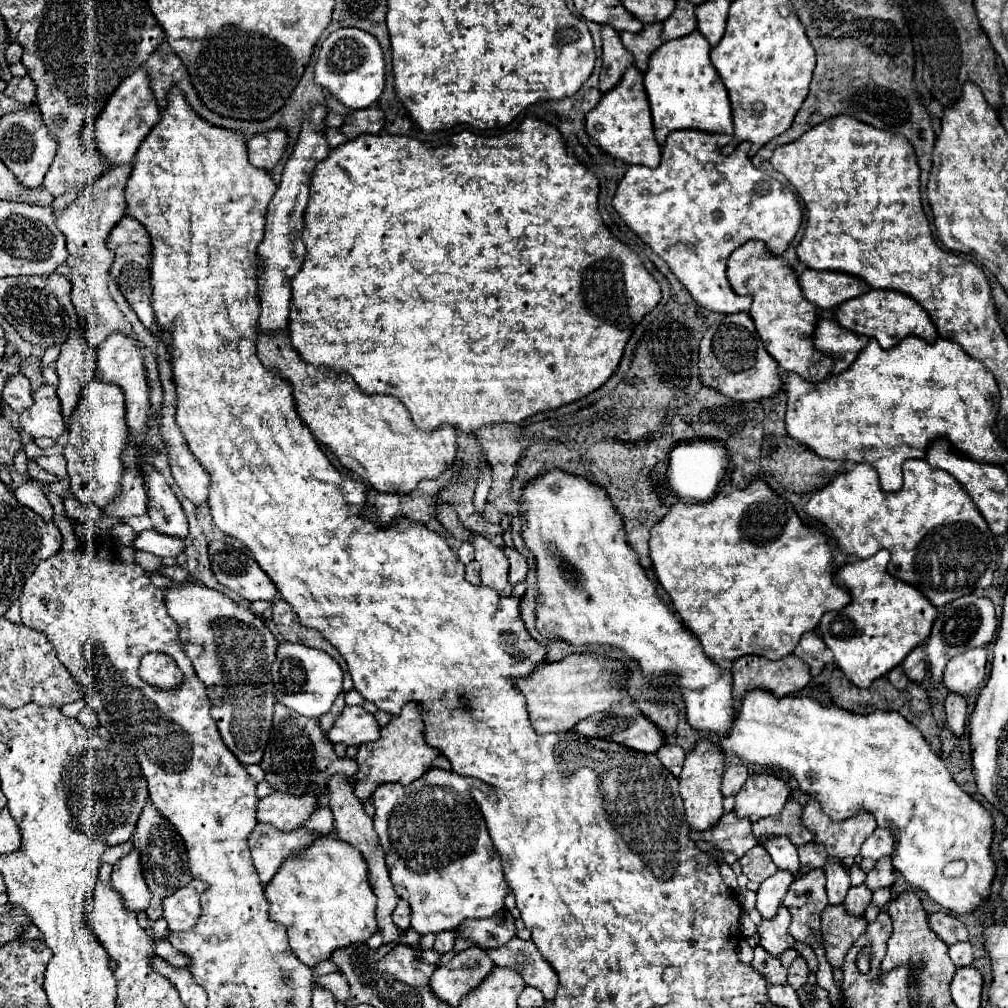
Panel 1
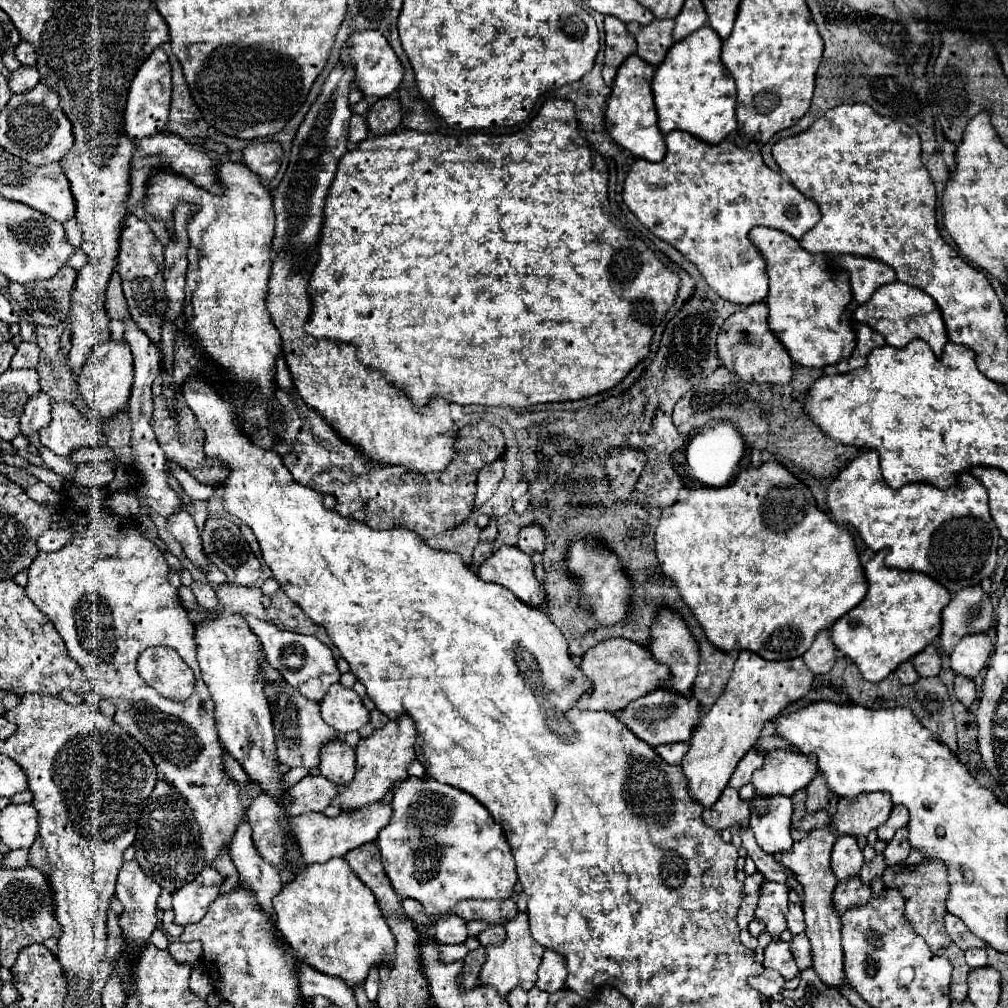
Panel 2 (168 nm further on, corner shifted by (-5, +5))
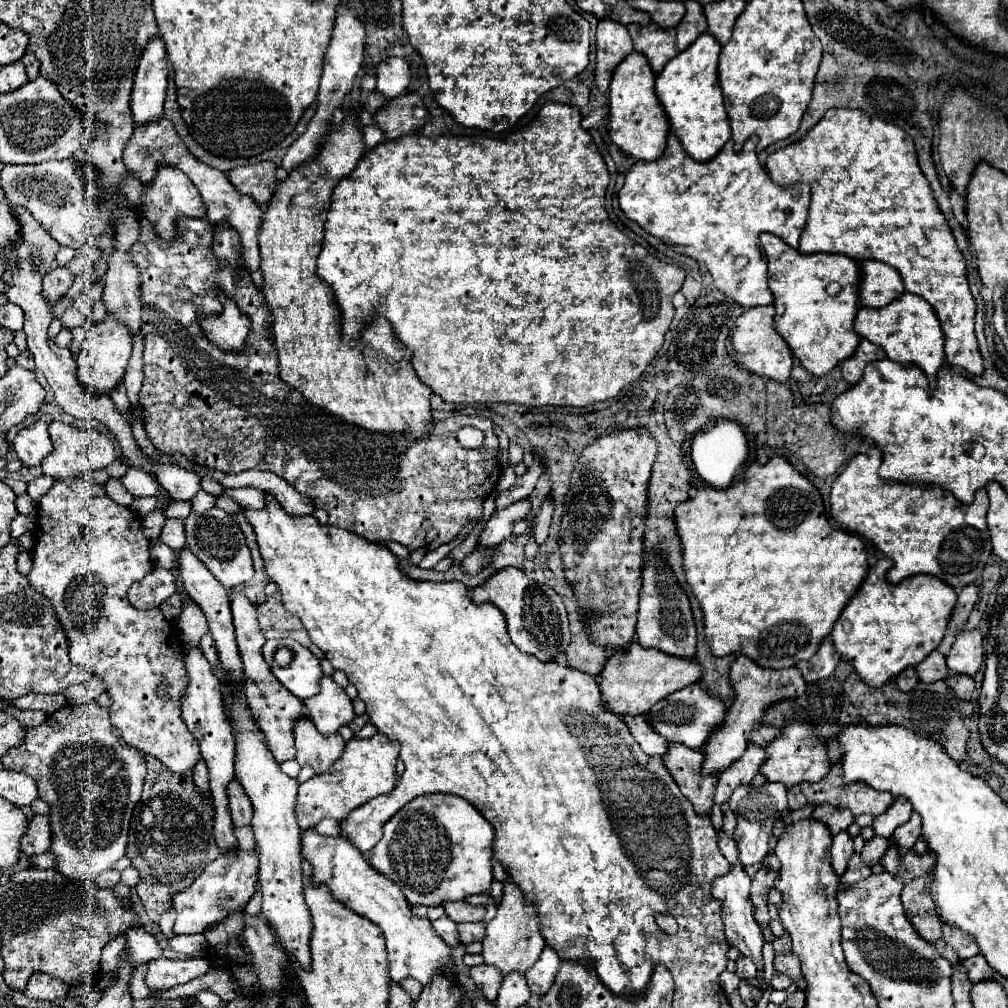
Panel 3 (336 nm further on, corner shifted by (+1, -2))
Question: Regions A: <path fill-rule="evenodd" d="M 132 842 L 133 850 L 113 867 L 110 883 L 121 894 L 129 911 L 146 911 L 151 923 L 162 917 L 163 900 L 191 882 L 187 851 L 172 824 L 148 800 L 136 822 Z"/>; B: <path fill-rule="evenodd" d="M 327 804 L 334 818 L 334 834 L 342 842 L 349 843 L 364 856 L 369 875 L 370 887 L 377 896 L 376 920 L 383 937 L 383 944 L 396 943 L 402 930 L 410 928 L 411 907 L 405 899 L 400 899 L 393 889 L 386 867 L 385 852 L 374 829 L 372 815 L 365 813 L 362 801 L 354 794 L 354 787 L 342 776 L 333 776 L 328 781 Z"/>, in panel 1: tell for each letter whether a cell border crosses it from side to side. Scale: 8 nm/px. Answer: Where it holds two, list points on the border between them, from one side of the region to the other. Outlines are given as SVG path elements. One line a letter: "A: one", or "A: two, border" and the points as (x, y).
A: two, border (134, 846), (140, 853), (142, 878), (150, 892), (150, 899), (146, 910)
B: two, border (399, 898), (392, 910), (391, 919), (401, 931)

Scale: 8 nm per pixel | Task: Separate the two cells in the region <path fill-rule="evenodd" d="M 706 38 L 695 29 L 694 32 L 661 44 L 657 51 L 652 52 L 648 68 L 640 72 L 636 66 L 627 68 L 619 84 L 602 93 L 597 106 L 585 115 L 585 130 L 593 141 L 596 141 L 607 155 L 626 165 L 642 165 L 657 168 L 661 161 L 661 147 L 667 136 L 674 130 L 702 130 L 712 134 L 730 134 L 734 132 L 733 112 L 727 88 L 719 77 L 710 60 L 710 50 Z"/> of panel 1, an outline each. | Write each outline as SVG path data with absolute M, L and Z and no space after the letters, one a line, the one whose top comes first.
M695 29L688 36L662 43L657 51L652 52L644 72L644 87L659 147L665 144L667 136L674 130L702 130L732 136L733 109L727 88L711 63L711 48L706 38Z
M636 66L627 68L619 84L602 93L597 106L585 115L585 130L607 155L626 165L657 168L661 161L661 147L654 136L652 114L644 87L644 72Z

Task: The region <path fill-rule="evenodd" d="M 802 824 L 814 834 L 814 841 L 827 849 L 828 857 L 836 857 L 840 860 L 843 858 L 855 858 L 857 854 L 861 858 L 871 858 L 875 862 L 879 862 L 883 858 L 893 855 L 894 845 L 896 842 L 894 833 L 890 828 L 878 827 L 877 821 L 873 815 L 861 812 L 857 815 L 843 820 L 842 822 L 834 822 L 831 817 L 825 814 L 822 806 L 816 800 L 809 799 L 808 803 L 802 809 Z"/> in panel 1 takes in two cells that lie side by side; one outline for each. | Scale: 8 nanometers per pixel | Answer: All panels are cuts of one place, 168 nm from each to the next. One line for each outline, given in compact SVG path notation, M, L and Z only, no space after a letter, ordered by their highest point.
M812 799L802 809L802 824L813 832L814 841L827 849L829 858L840 860L860 854L865 840L878 828L874 816L866 811L842 822L834 822Z
M878 827L861 846L861 858L871 858L878 863L893 855L895 842L895 835L890 828Z

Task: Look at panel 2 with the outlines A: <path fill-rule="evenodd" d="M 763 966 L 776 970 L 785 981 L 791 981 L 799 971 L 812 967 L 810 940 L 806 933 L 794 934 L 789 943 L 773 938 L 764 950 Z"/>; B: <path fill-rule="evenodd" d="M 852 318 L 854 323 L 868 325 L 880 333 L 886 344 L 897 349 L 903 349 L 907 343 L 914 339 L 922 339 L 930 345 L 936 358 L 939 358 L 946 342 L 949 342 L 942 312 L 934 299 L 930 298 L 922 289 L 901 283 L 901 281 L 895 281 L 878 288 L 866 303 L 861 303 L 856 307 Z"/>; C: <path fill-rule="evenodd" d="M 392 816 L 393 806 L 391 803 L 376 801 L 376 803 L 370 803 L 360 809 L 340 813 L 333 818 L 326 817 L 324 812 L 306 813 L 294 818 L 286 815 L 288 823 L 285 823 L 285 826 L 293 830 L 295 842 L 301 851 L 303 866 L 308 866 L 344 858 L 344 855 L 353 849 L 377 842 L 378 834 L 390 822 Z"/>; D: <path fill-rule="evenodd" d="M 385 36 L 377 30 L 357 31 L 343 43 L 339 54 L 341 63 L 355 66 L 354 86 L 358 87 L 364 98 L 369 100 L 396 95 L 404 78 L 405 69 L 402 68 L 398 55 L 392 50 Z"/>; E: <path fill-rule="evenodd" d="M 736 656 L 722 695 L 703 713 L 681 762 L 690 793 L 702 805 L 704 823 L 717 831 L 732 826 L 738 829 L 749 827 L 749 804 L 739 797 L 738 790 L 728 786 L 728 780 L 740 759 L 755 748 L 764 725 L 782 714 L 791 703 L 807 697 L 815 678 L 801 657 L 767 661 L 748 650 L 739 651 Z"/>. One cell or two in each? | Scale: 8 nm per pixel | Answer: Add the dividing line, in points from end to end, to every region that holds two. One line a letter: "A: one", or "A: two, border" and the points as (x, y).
A: two, border (787, 943), (793, 957), (799, 970)
B: one
C: one
D: one
E: two, border (727, 785), (709, 807), (703, 808)

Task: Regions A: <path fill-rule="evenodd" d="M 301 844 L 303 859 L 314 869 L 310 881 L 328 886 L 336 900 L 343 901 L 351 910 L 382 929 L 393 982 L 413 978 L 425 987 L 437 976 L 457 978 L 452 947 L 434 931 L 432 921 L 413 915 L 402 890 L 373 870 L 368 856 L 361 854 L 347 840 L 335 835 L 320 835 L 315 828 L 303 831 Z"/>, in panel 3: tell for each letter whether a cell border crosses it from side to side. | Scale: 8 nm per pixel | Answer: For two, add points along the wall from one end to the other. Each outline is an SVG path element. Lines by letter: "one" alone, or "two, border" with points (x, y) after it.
A: one

